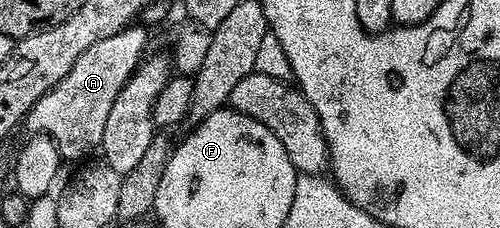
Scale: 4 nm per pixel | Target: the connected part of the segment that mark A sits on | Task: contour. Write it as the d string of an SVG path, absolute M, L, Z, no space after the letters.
M133 24L114 36L106 36L106 40L90 44L62 81L32 105L26 119L29 131L52 138L65 159L80 158L91 150L95 151L102 140L110 107L145 57L148 34L143 28L143 25Z

